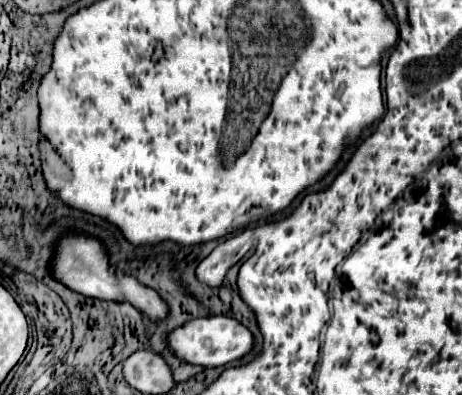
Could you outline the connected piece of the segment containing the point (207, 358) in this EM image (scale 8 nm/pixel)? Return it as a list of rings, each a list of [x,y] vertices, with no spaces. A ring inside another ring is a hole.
[[[201,317],[183,323],[167,335],[167,345],[173,349],[175,357],[201,367],[219,367],[241,359],[253,347],[253,335],[231,317]]]

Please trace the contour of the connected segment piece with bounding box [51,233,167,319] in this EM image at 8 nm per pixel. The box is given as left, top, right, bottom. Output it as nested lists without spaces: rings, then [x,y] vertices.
[[[67,235],[61,239],[61,243],[57,245],[55,251],[55,259],[51,263],[53,275],[67,285],[69,289],[89,295],[89,297],[97,297],[97,299],[111,299],[111,301],[127,301],[133,307],[137,307],[139,311],[147,313],[149,317],[159,317],[163,319],[167,315],[167,305],[165,301],[149,287],[143,287],[135,277],[129,275],[109,275],[109,261],[107,261],[107,253],[103,249],[103,245],[93,239],[93,237],[85,237],[85,235]]]

